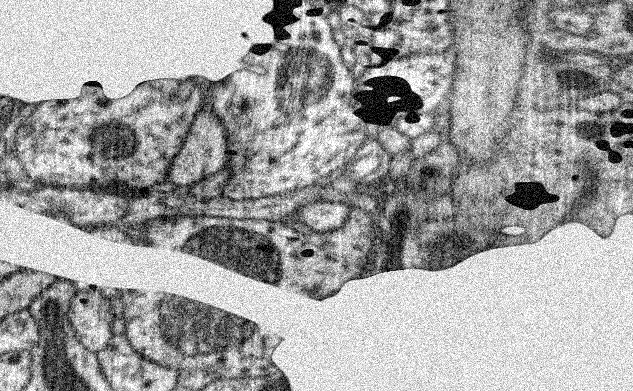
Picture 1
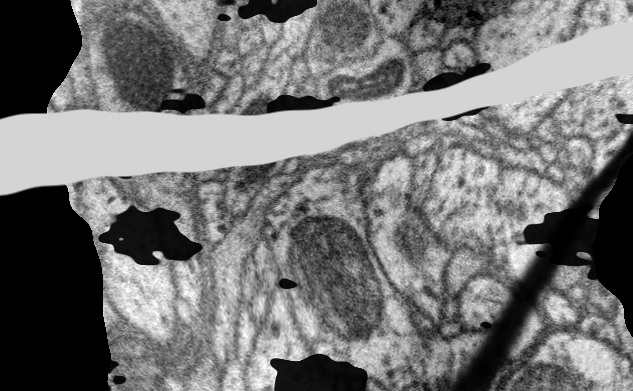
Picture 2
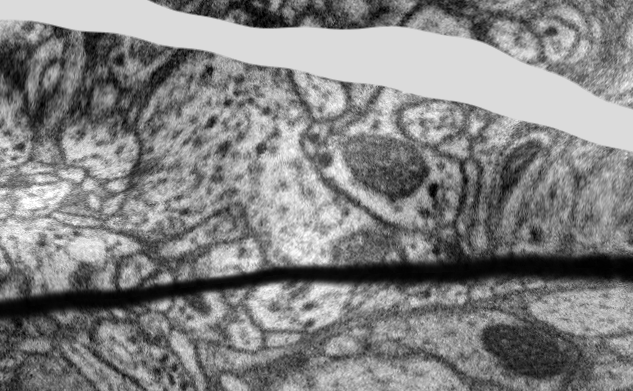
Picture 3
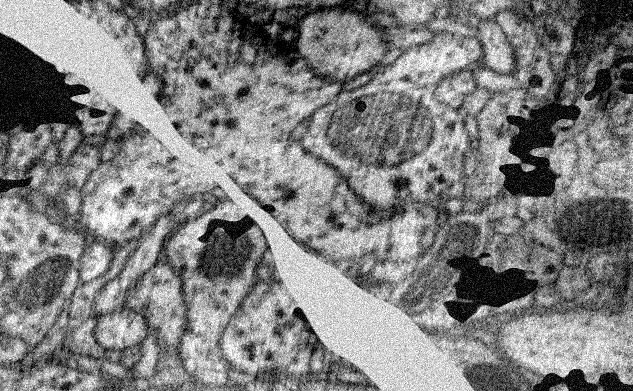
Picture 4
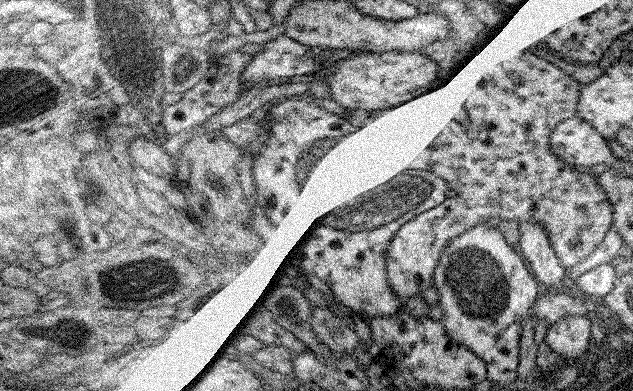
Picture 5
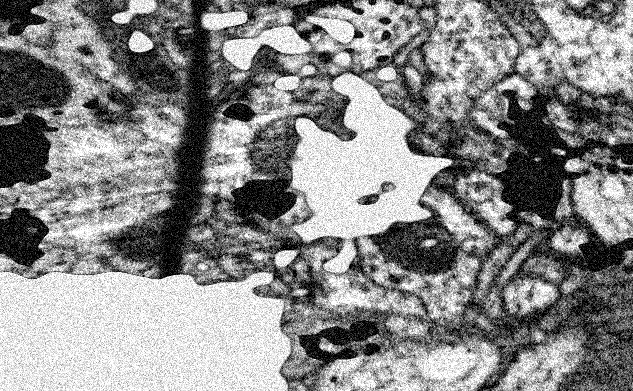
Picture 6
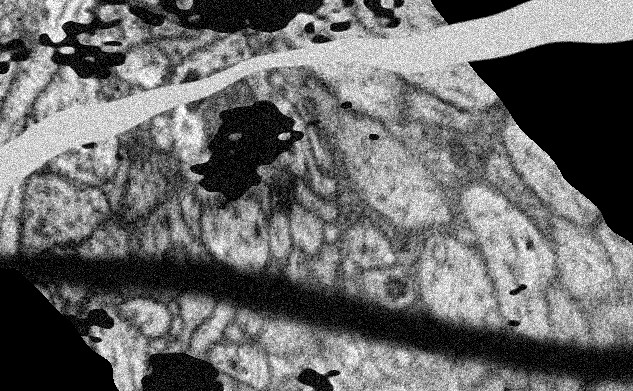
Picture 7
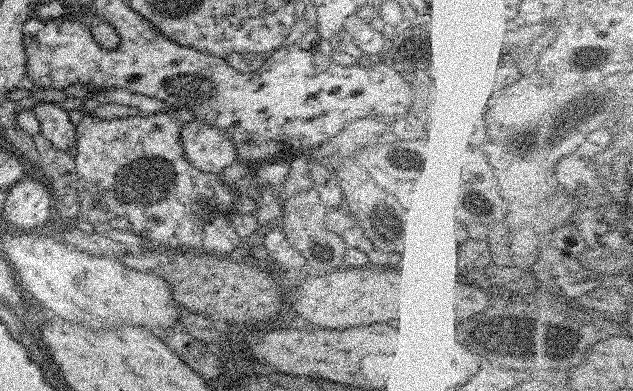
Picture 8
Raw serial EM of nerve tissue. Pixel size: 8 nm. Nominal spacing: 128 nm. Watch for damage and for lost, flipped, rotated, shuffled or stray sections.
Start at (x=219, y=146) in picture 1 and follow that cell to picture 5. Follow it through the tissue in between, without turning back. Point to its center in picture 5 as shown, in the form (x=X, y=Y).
(x=372, y=82)

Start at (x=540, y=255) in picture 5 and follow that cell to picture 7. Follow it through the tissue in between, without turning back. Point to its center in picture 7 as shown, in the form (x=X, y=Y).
(x=146, y=65)

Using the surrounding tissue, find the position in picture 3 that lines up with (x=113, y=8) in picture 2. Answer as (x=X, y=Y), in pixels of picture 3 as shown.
(x=604, y=371)

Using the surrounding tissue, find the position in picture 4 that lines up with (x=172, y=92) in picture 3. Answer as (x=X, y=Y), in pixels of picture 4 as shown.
(x=167, y=53)

